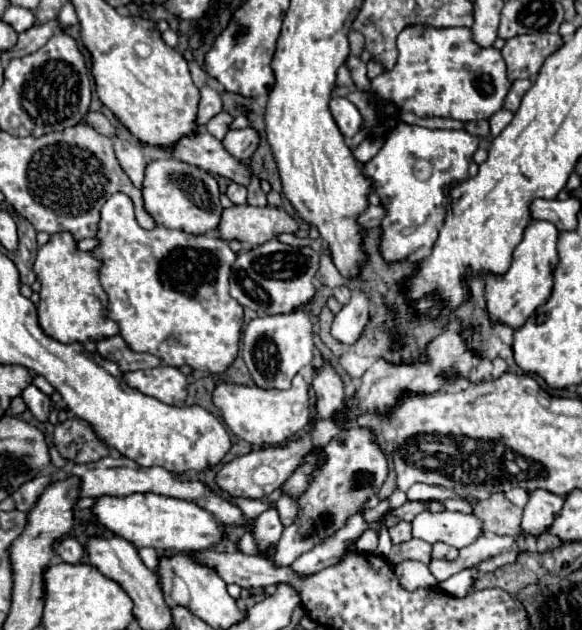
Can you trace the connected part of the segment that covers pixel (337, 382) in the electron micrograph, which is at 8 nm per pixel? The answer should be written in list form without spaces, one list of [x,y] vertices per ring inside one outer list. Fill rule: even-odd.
[[[317,359],[317,361],[321,363],[315,367],[311,377],[311,387],[315,389],[315,405],[321,417],[331,417],[345,407],[343,383],[329,361],[325,359]]]

